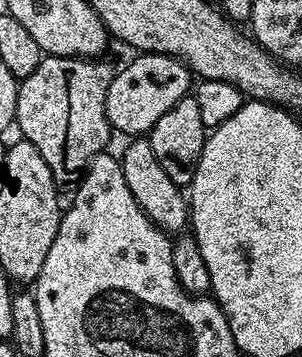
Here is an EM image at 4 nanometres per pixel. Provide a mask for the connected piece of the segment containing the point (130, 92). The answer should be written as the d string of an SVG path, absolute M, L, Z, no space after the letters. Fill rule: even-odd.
M140 53L133 57L136 58L112 78L110 91L106 91L106 115L117 134L147 135L178 99L189 96L194 77L183 61L165 53Z

